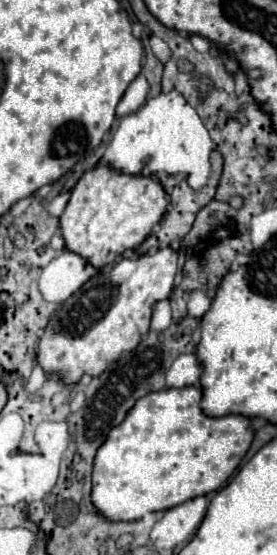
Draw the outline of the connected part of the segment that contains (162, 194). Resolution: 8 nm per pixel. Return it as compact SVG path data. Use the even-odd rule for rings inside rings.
M96 165L86 171L72 189L70 201L60 215L66 249L82 255L90 265L104 267L116 261L126 249L136 249L164 217L168 193L154 177L128 175L108 165Z

